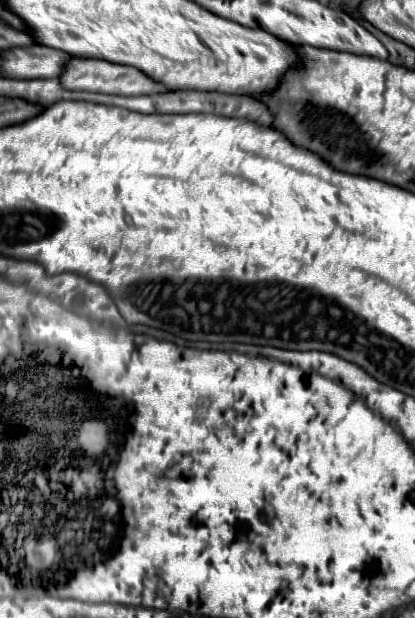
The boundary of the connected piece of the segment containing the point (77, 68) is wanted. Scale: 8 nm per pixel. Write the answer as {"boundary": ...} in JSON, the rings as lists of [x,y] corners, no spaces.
{"boundary":[[[74,57],[68,65],[66,71],[62,71],[62,75],[58,77],[62,87],[72,89],[72,91],[94,91],[94,93],[116,93],[116,95],[144,95],[144,93],[158,93],[158,91],[166,91],[164,85],[148,79],[146,75],[142,75],[138,69],[134,67],[124,67],[124,65],[114,65],[108,61],[100,61],[100,59],[82,59],[82,57]]]}

